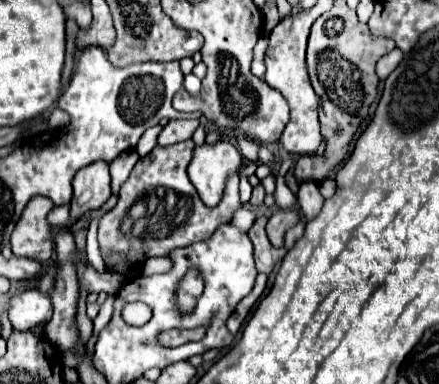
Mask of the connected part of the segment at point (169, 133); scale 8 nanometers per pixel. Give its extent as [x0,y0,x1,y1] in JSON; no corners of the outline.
[158,119,200,145]

